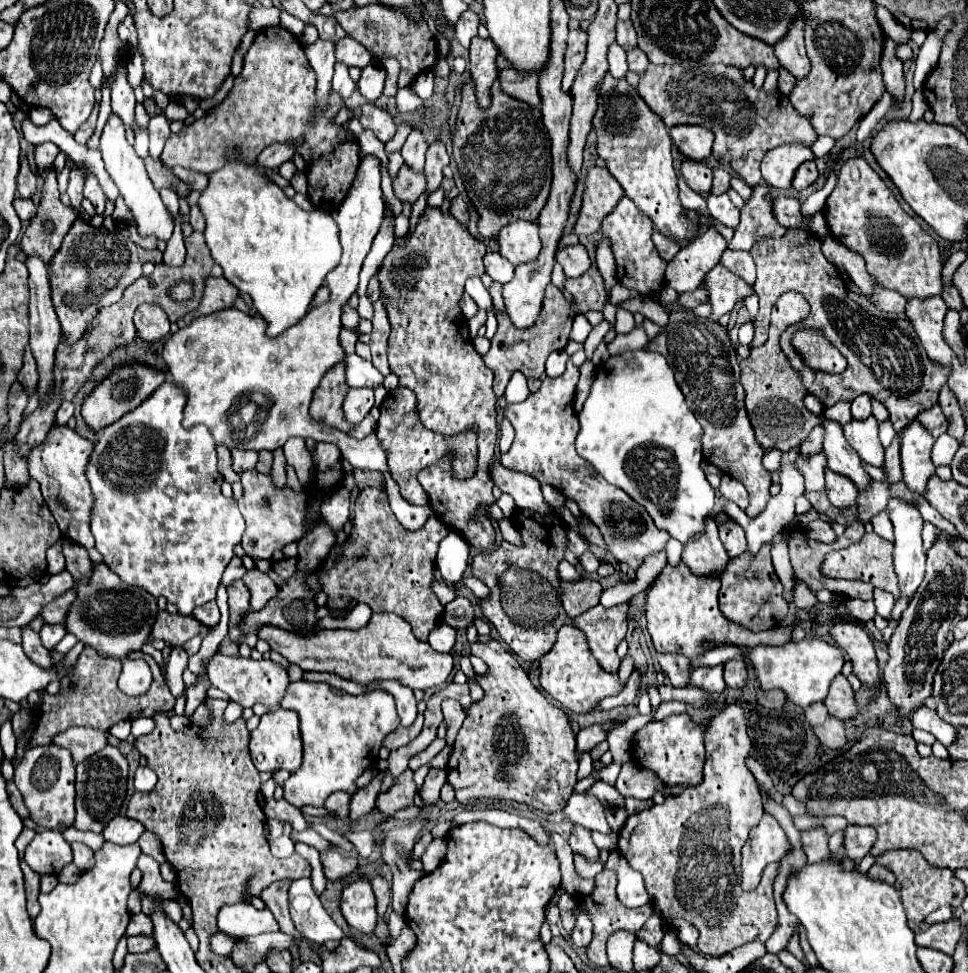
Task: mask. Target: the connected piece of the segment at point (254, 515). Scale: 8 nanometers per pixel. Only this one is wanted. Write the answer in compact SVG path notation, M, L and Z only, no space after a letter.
M243 471L239 473L241 485L243 485L243 497L239 499L239 511L245 517L247 529L243 533L243 549L247 555L271 559L273 551L283 549L291 541L299 541L305 531L305 511L307 511L307 495L295 493L289 487L277 489L271 483L269 475L263 475L259 471Z

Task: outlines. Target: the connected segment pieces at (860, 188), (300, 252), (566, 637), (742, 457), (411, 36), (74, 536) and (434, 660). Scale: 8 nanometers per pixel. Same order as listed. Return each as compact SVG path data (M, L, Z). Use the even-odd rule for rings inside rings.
M863 157L847 159L839 173L835 191L827 197L823 215L833 239L865 259L867 271L885 287L905 297L931 297L943 291L941 251L913 217L897 203L893 191L871 169Z
M229 161L223 169L211 173L211 181L209 181L207 189L205 189L205 191L201 193L201 197L199 197L199 207L201 207L201 211L205 213L205 219L207 219L205 241L207 241L207 247L211 249L211 257L215 259L215 263L219 263L219 265L223 267L223 275L225 275L225 279L227 279L229 283L233 283L241 293L249 293L249 295L251 295L255 309L257 309L257 311L263 315L263 319L267 321L267 331L265 331L265 333L267 333L269 337L275 337L275 335L279 335L281 331L285 331L287 327L295 325L295 323L309 311L309 305L311 305L311 301L313 301L317 289L323 285L325 275L327 275L331 269L335 269L335 267L339 265L339 259L341 259L341 243L339 243L339 227L335 225L335 221L333 221L333 217L331 217L329 213L323 213L323 211L319 211L319 209L315 209L313 213L307 213L307 211L299 209L299 207L283 193L283 189L279 189L273 181L269 181L265 175L261 175L261 173L257 173L257 171L261 171L259 165L241 165L241 163L237 163L237 161Z
M563 625L557 633L557 639L553 647L539 659L539 681L541 687L563 707L575 711L575 713L587 713L593 709L593 705L609 695L617 695L623 689L623 683L617 675L611 675L603 671L597 663L597 659L587 649L587 639L579 629L573 625Z
M677 311L669 315L669 323L653 337L647 351L657 351L665 355L667 363L671 365L677 385L685 395L689 409L695 413L697 421L701 423L703 435L703 457L719 467L723 473L741 481L749 493L749 507L745 513L749 517L757 517L765 509L765 499L769 497L771 475L763 471L761 459L763 449L755 441L747 411L745 411L745 391L739 381L739 363L737 353L731 345L729 333L717 321L709 317L697 317L689 311ZM767 477L767 479L763 479Z
M373 3L373 5L351 7L347 11L339 11L339 13L335 13L335 19L341 23L341 27L347 31L347 35L351 35L361 45L365 45L373 57L375 55L377 57L395 57L399 61L399 65L401 65L399 87L409 87L419 73L431 69L431 65L437 61L437 43L433 39L433 33L429 31L427 23L411 21L403 9Z
M55 425L49 433L43 445L35 447L31 451L31 457L27 459L31 477L41 485L41 493L63 533L63 537L81 543L85 549L95 547L93 533L89 529L91 523L91 509L93 509L93 493L89 487L89 481L85 477L85 469L89 463L89 457L93 453L95 443L83 439L67 425Z
M373 613L369 623L357 631L319 629L317 633L303 635L263 625L257 631L257 637L265 639L271 651L281 653L289 663L299 665L303 671L335 673L361 685L375 679L399 679L411 689L429 689L445 683L453 669L453 657L449 653L437 653L429 643L417 641L411 625L395 613Z

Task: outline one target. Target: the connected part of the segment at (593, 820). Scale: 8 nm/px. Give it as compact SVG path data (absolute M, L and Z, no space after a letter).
M573 793L567 801L567 807L561 813L553 813L547 817L551 823L559 821L571 821L579 823L591 831L609 833L609 825L605 821L603 805L597 797L583 793Z

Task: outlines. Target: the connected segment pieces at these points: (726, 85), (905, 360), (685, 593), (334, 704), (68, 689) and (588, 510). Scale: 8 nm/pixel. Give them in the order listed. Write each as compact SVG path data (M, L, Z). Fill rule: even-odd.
M649 65L647 73L643 73L643 77L639 79L637 93L649 105L649 109L655 115L661 117L661 121L667 127L693 125L693 123L709 127L715 133L715 153L713 153L713 157L721 165L725 165L727 169L737 173L749 187L759 185L759 181L761 181L759 163L769 149L783 145L783 143L803 143L803 145L811 147L817 139L817 133L815 133L815 129L811 129L809 119L797 115L795 109L791 109L789 99L783 97L779 93L779 89L773 95L767 95L763 89L757 91L751 81L743 79L743 71L735 69L735 67L711 65L711 67L699 69L699 71L693 71L693 69L685 71L681 65L663 65L663 67L661 65Z
M787 229L783 239L759 241L759 245L751 249L751 255L757 265L757 281L753 289L759 297L759 315L753 321L755 339L751 345L759 347L767 341L769 315L777 299L787 291L803 293L803 297L807 297L811 305L811 313L799 325L791 325L781 335L781 349L787 353L795 369L799 369L803 385L807 385L807 391L815 395L825 407L833 407L839 401L851 403L855 397L867 393L887 407L889 421L893 423L893 429L899 431L909 421L913 421L921 411L937 405L939 389L941 385L945 385L951 367L933 363L927 357L909 319L871 317L855 301L847 301L849 297L847 283L839 275L837 267L829 263L821 253L819 239L815 239L811 233ZM797 329L823 331L823 335L831 341L831 345L837 347L839 353L847 359L847 369L835 375L835 373L813 371L811 367L807 367L801 353L797 353L795 347L791 345L791 337Z
M667 565L655 579L647 595L647 631L651 635L653 647L657 653L681 653L689 659L697 659L709 649L715 649L723 643L733 645L783 645L791 641L791 625L779 625L763 629L759 633L749 631L747 627L729 621L719 609L719 579L695 577L685 565L671 567Z
M297 681L287 687L285 697L281 699L283 709L293 709L299 715L301 723L301 737L303 737L303 765L291 773L291 777L285 781L285 799L293 803L295 807L313 805L321 807L329 793L335 791L347 791L355 793L357 785L355 779L377 759L379 747L383 745L383 737L399 725L399 717L395 711L395 701L389 693L383 693L381 689L375 689L371 693L363 695L349 695L345 691L333 689L327 683L311 683L311 681Z
M85 647L73 667L73 675L71 679L63 679L61 681L61 691L57 695L49 695L47 691L43 693L43 701L41 707L37 707L31 725L27 727L27 731L17 739L17 751L13 757L13 765L17 765L23 757L23 753L29 747L35 745L51 745L51 739L73 727L73 725L85 725L85 727L93 727L93 729L103 729L107 731L109 727L113 727L115 723L119 723L121 719L137 719L137 717L153 717L157 711L169 711L173 709L175 697L169 695L169 687L163 679L163 675L159 675L159 667L153 661L153 657L147 655L147 663L153 669L153 683L149 687L147 693L139 695L139 697L129 697L125 695L119 687L117 687L117 679L121 673L121 659L113 659L113 657L103 657L99 655L93 647Z
M569 361L569 367L561 377L547 377L537 393L531 393L523 403L505 405L505 417L515 427L515 441L509 453L501 455L501 463L507 469L527 473L539 483L553 485L565 497L575 499L581 511L601 529L609 553L621 563L639 569L647 555L655 555L665 549L669 541L667 533L659 531L647 511L631 501L623 489L607 483L577 451L575 437L579 429L577 415L573 411L575 385L579 381L579 369Z

